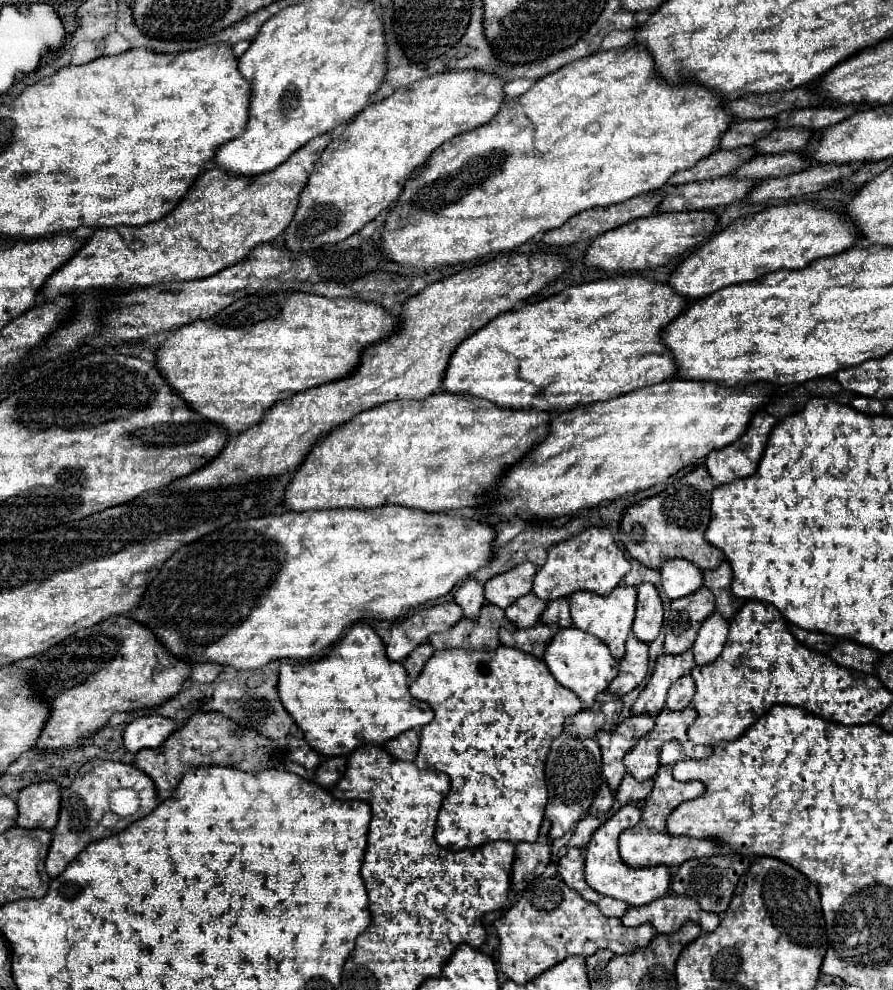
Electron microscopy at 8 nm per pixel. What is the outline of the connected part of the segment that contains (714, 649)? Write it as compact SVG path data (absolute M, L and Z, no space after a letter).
M713 613L709 621L705 621L691 649L697 665L709 665L721 655L721 649L727 639L727 629L729 629L729 623L723 617L717 617L717 613Z

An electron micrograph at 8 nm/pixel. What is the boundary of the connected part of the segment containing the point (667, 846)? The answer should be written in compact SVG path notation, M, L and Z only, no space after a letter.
M659 767L653 791L645 799L643 805L643 815L641 821L623 831L619 837L619 853L621 861L629 867L655 867L655 865L665 865L665 867L677 867L689 859L699 859L699 857L709 857L721 851L721 845L711 841L711 839L691 839L691 837L669 837L665 831L665 821L669 813L679 807L683 801L695 799L703 793L705 785L701 781L675 781L671 775L671 767Z

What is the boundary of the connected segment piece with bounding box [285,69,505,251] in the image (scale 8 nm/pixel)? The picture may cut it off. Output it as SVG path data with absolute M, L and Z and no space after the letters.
M451 69L437 73L435 77L427 77L425 81L417 81L405 89L397 89L391 97L367 105L367 109L361 111L347 125L347 129L331 141L331 145L315 163L313 175L303 189L297 213L289 229L285 229L285 247L295 251L309 251L325 243L343 241L345 237L361 231L369 221L373 221L381 211L389 209L397 201L405 183L413 177L413 173L417 173L419 167L425 165L429 155L439 145L463 131L471 131L489 123L491 117L499 113L501 105L505 103L503 87L505 81L493 73L481 69Z

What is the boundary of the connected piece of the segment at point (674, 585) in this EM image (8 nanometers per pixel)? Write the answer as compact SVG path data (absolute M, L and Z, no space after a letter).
M673 559L661 567L661 583L669 599L681 599L703 585L703 573L691 561Z

